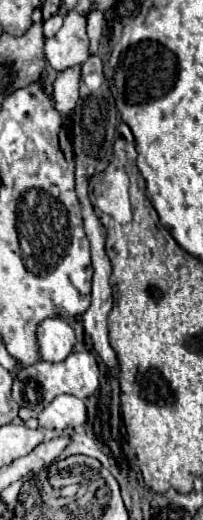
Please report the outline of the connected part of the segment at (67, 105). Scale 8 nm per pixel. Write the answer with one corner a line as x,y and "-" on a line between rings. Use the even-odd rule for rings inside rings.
72,66
58,74
54,82
52,98
56,102
56,108
62,114
72,114
76,100
78,100
78,80
80,80
80,66

